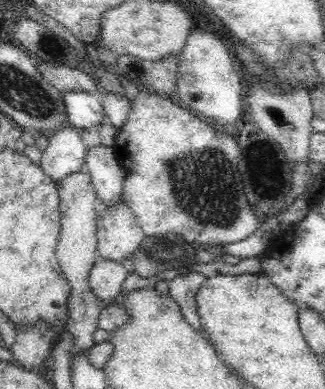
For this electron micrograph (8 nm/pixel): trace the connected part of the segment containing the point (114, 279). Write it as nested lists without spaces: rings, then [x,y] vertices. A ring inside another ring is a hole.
[[[99,258],[92,266],[88,279],[94,295],[110,304],[118,302],[122,296],[121,285],[126,275],[128,270],[122,263]]]

